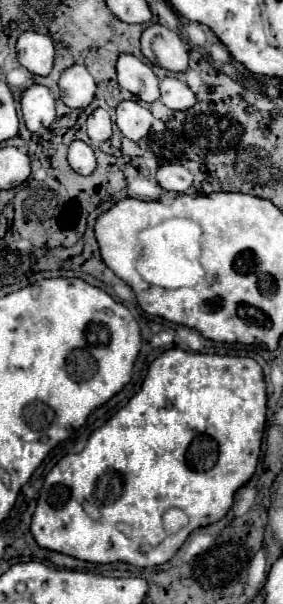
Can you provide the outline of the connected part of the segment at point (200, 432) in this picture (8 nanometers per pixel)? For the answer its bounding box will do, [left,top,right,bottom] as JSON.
[32,348,266,568]

